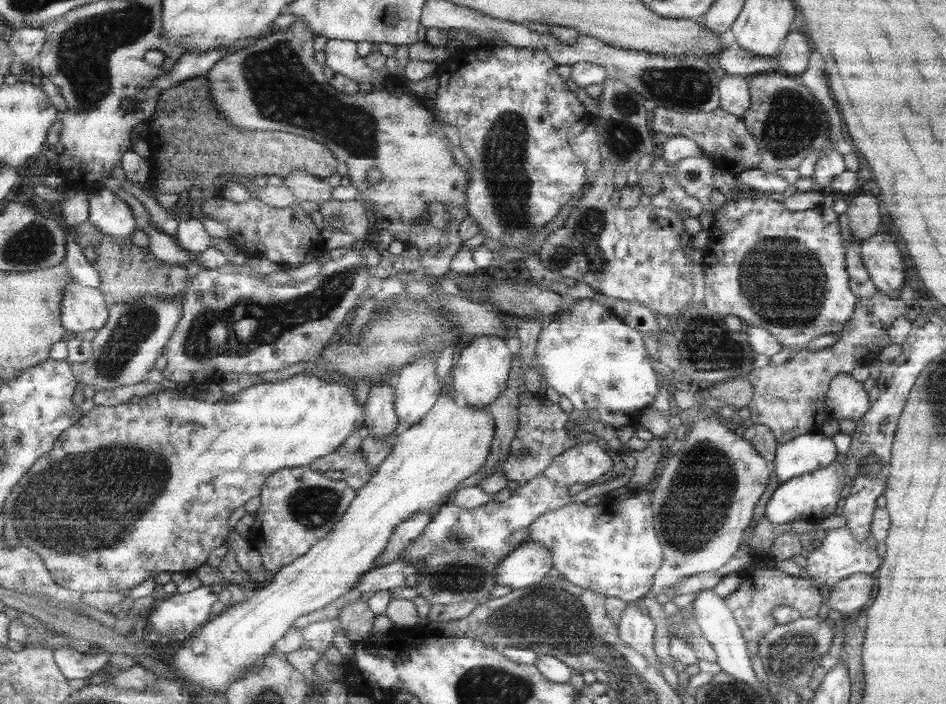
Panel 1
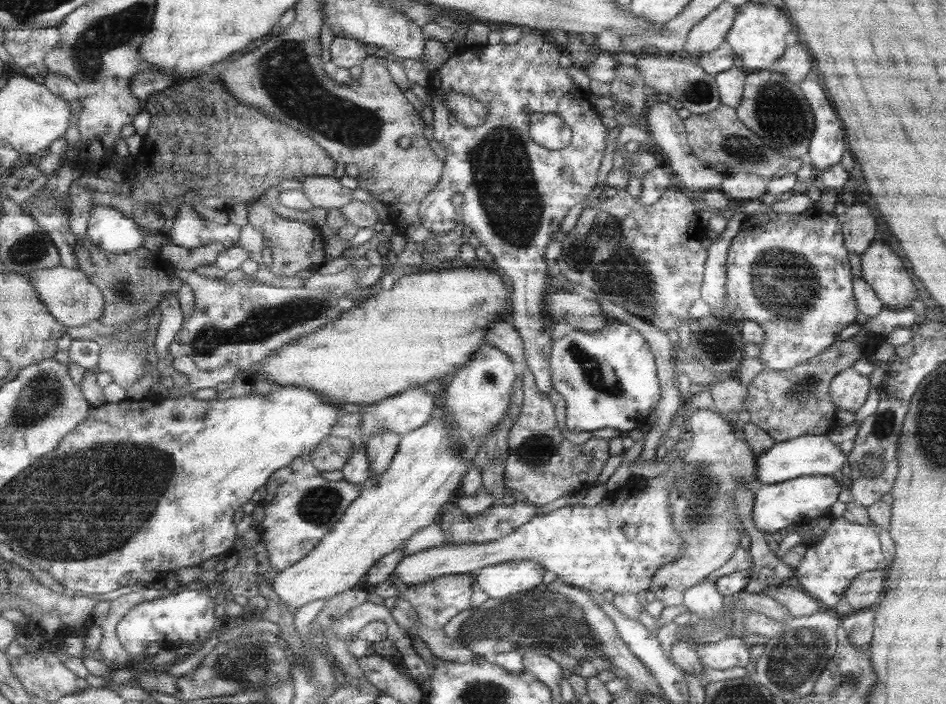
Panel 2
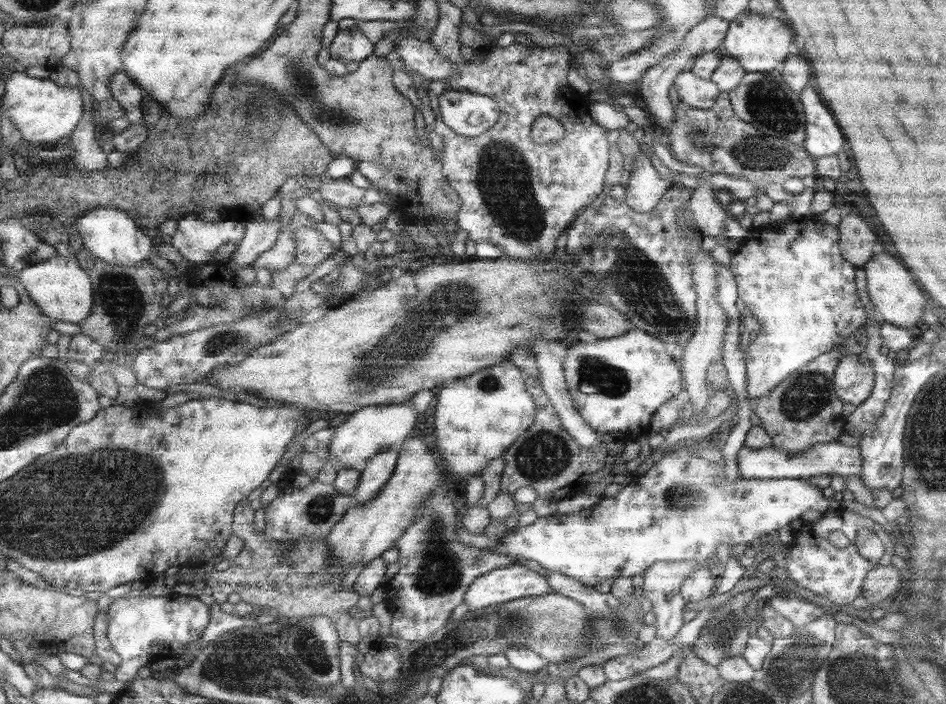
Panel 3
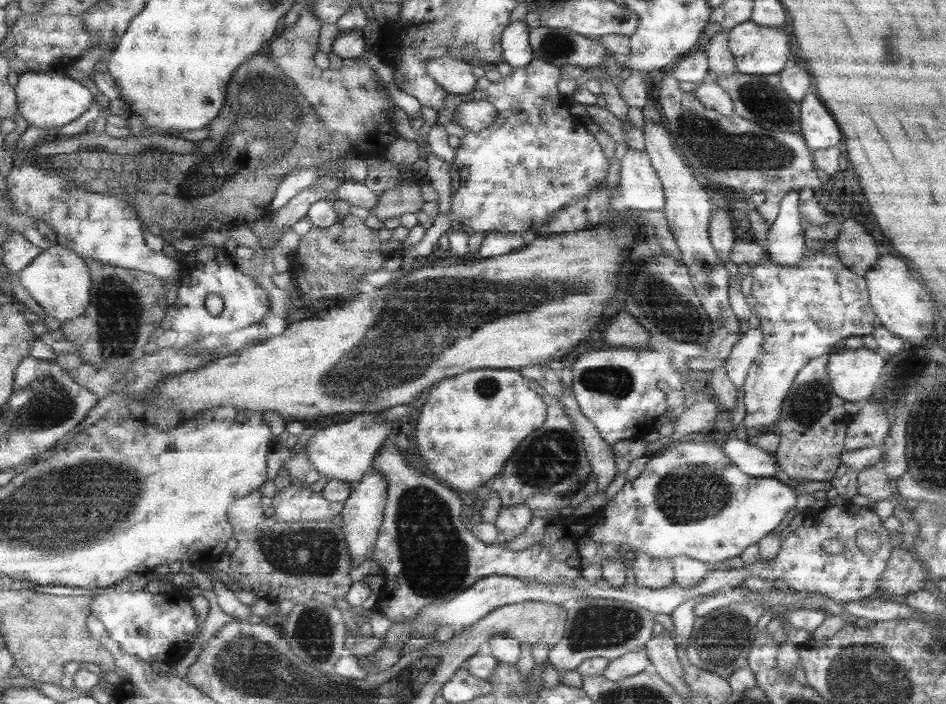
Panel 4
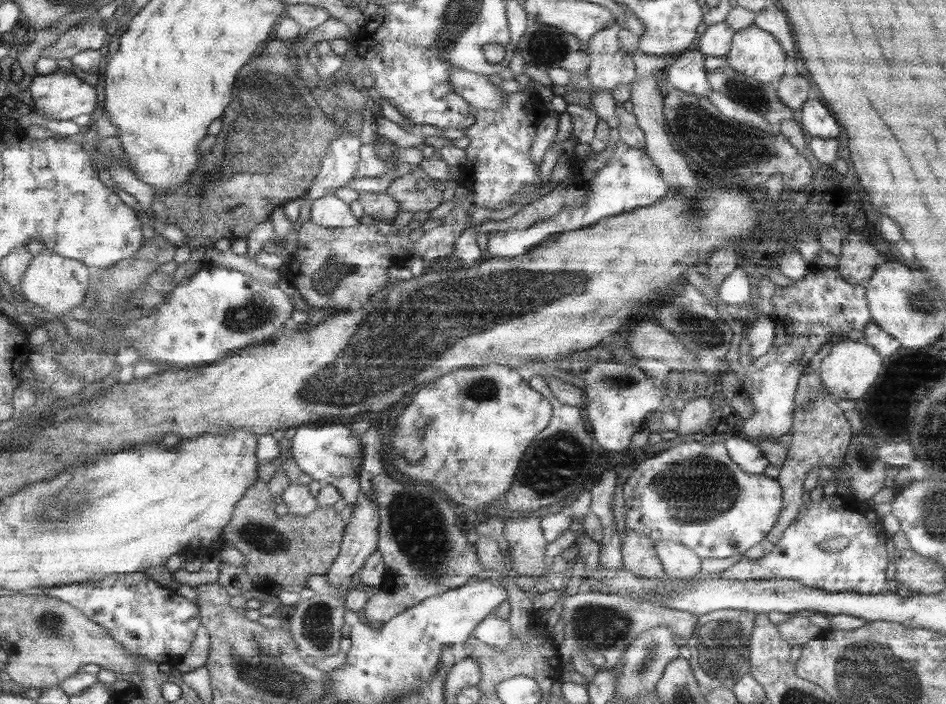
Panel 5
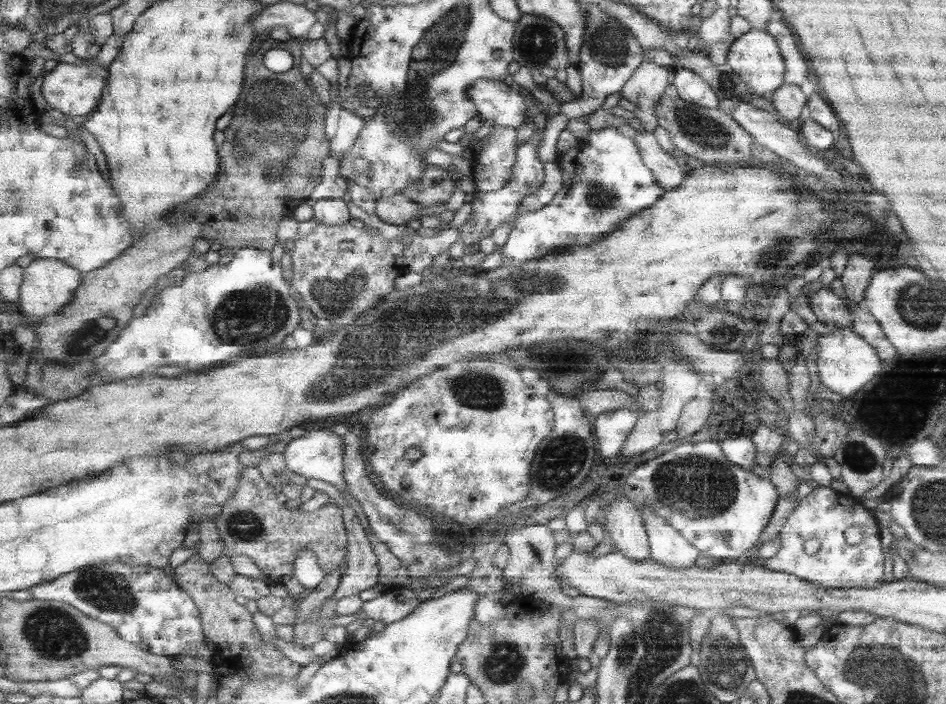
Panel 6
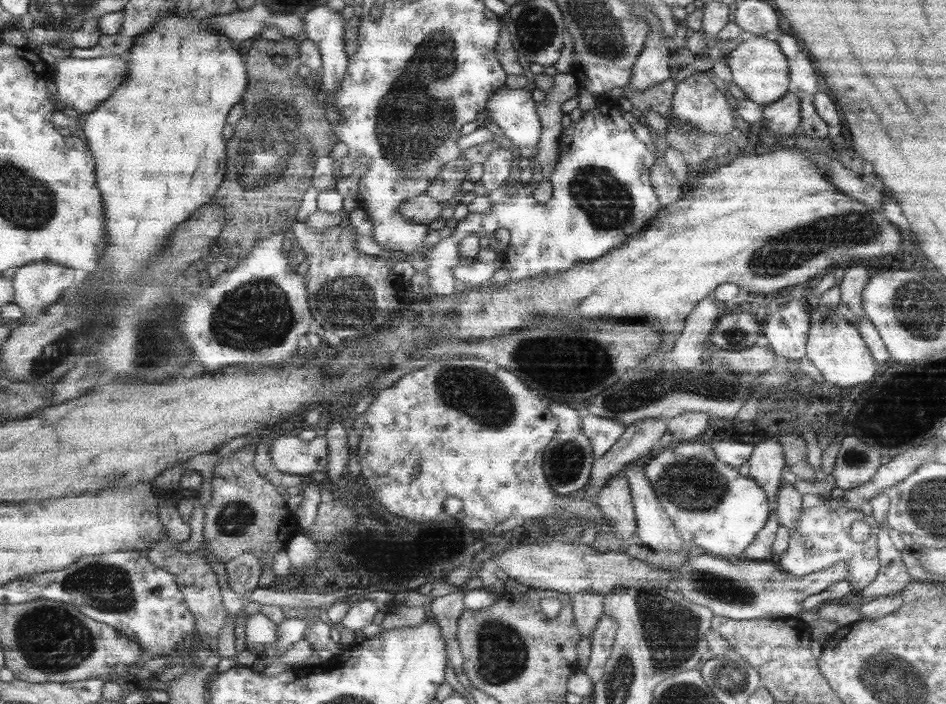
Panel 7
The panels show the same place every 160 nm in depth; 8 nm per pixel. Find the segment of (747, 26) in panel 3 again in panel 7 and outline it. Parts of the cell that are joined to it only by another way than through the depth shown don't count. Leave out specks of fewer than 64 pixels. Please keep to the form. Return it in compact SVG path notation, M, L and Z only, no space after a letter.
M747 36L724 59L735 86L751 102L763 107L775 102L788 91L787 59L780 52L773 36Z

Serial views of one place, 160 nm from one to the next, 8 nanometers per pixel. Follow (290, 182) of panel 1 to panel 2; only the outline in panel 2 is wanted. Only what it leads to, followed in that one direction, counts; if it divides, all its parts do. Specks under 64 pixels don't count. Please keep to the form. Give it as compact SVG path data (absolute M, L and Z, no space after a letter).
M307 175L301 189L315 207L327 211L340 210L354 199L353 190L345 188L342 180L332 175Z

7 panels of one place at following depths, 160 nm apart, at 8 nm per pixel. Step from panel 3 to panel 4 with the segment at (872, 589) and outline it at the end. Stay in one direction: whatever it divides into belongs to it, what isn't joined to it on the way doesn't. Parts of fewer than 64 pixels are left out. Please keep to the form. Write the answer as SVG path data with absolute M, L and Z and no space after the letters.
M904 544L891 549L885 568L878 580L876 597L894 598L923 590L927 572L921 563L913 559Z

